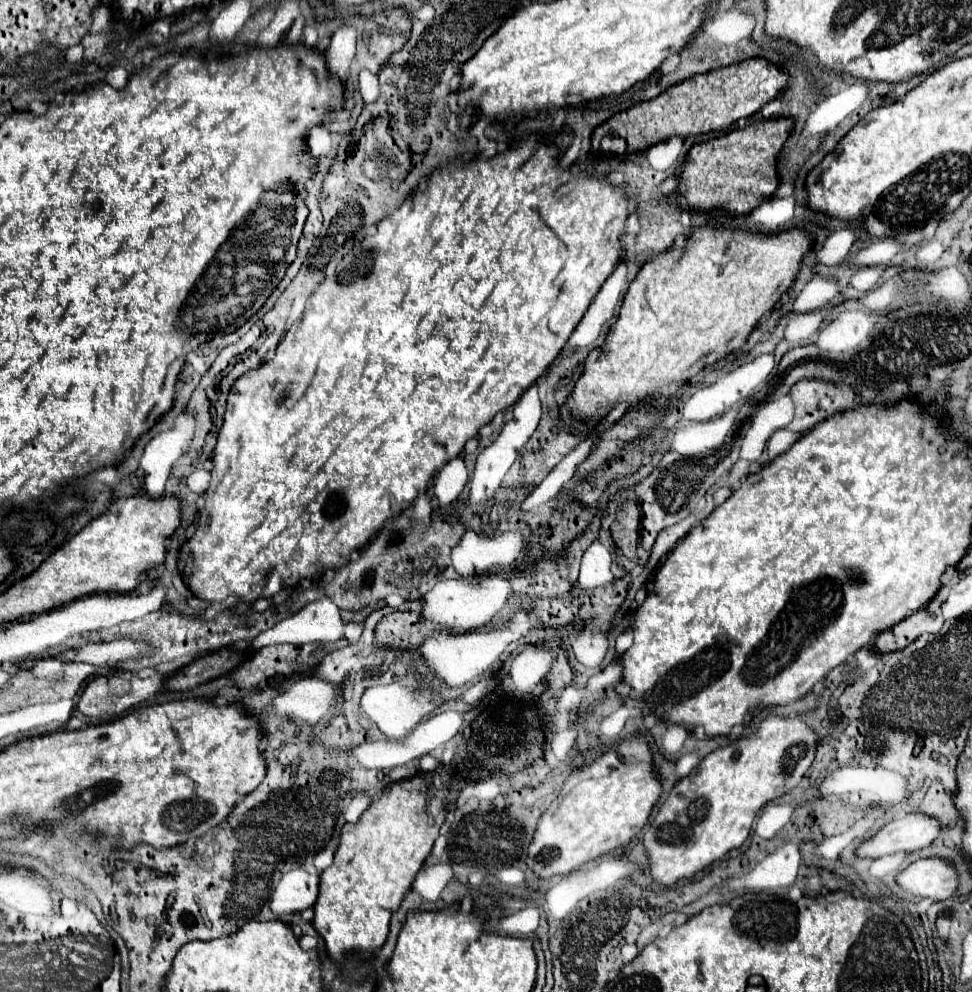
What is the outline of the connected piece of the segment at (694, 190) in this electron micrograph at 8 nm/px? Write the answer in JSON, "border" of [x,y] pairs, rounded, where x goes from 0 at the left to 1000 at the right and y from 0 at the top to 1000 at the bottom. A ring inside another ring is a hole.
{"border":[[[787,120],[783,124],[775,124],[771,128],[756,130],[746,138],[740,140],[731,140],[727,144],[719,144],[715,146],[709,156],[705,158],[701,172],[697,174],[697,189],[694,189],[694,197],[697,199],[705,199],[707,203],[721,203],[723,205],[723,215],[731,213],[731,211],[746,211],[752,219],[758,217],[766,217],[771,213],[775,213],[777,209],[781,209],[785,203],[791,203],[797,193],[799,193],[799,172],[797,172],[797,162],[799,156],[808,144],[808,140],[812,138],[812,132],[816,128],[814,120]]]}

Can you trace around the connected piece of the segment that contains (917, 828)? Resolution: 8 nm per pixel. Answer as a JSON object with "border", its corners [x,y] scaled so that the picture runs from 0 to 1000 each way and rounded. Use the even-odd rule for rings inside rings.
{"border":[[[933,820],[913,830],[896,846],[888,848],[880,862],[884,866],[904,866],[921,860],[941,860],[958,852],[966,842],[966,828],[950,820]]]}

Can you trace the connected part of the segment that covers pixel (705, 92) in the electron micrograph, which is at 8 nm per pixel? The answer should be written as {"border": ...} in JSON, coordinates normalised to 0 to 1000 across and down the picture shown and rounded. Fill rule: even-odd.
{"border":[[[771,59],[760,66],[736,70],[725,76],[715,76],[684,90],[674,100],[651,106],[649,110],[643,110],[616,126],[608,136],[608,156],[612,156],[612,148],[616,148],[618,140],[627,136],[643,140],[645,152],[641,160],[645,160],[649,154],[662,154],[668,148],[690,138],[707,140],[713,136],[744,132],[756,122],[777,116],[787,104],[791,104],[799,96],[799,92],[808,88],[808,84],[810,78],[787,59]]]}

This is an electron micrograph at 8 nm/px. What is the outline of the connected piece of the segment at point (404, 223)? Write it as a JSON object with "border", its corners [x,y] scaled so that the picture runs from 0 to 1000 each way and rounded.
{"border":[[[546,136],[544,140],[536,142],[534,146],[529,148],[522,148],[522,152],[501,160],[501,162],[468,162],[464,164],[462,168],[456,168],[456,170],[450,170],[441,182],[439,182],[439,191],[437,193],[429,193],[427,199],[423,203],[417,203],[404,217],[396,219],[392,225],[386,227],[384,235],[373,239],[371,245],[359,255],[353,259],[353,263],[349,265],[347,273],[343,279],[336,279],[328,289],[326,293],[318,299],[316,307],[314,307],[314,314],[312,314],[312,320],[301,326],[301,330],[297,332],[297,336],[293,338],[293,342],[285,348],[285,356],[279,364],[262,370],[262,372],[256,372],[254,376],[250,376],[242,388],[238,390],[238,396],[236,396],[236,402],[234,402],[234,412],[231,412],[231,424],[229,424],[229,430],[225,434],[225,441],[223,441],[223,449],[221,449],[221,457],[219,457],[219,473],[217,473],[217,487],[211,495],[211,511],[207,513],[205,517],[205,523],[201,527],[201,539],[192,543],[190,551],[194,555],[192,564],[190,564],[190,572],[188,572],[188,580],[190,580],[190,588],[192,592],[199,596],[199,600],[211,604],[213,608],[227,608],[231,606],[234,602],[242,602],[244,608],[242,612],[246,610],[254,610],[254,612],[260,612],[264,604],[279,604],[283,602],[287,596],[303,596],[308,594],[308,588],[312,584],[318,584],[318,586],[324,586],[326,582],[334,580],[334,576],[345,576],[349,572],[353,572],[355,568],[361,566],[363,557],[371,555],[394,531],[400,531],[400,527],[404,527],[404,523],[408,519],[415,517],[417,511],[421,511],[429,501],[431,497],[437,497],[439,491],[443,489],[448,477],[452,473],[456,473],[462,465],[466,465],[468,461],[474,459],[476,455],[476,449],[480,443],[487,443],[491,441],[493,432],[497,428],[501,428],[513,414],[520,414],[524,412],[536,398],[538,394],[542,394],[561,374],[563,370],[569,366],[569,362],[575,358],[575,354],[579,352],[579,348],[583,346],[583,342],[587,340],[590,332],[594,330],[594,326],[598,324],[598,320],[602,318],[608,301],[616,295],[618,287],[622,285],[622,281],[629,277],[631,269],[633,269],[633,263],[637,263],[637,253],[639,253],[639,247],[637,247],[637,237],[641,235],[641,229],[643,229],[643,221],[647,219],[649,211],[647,211],[647,197],[643,195],[643,191],[637,191],[633,193],[629,186],[616,182],[616,178],[606,178],[606,176],[596,176],[596,178],[587,178],[587,174],[583,170],[577,170],[576,159],[574,159],[575,149],[570,146],[567,148],[566,144],[561,143],[553,136]]]}

